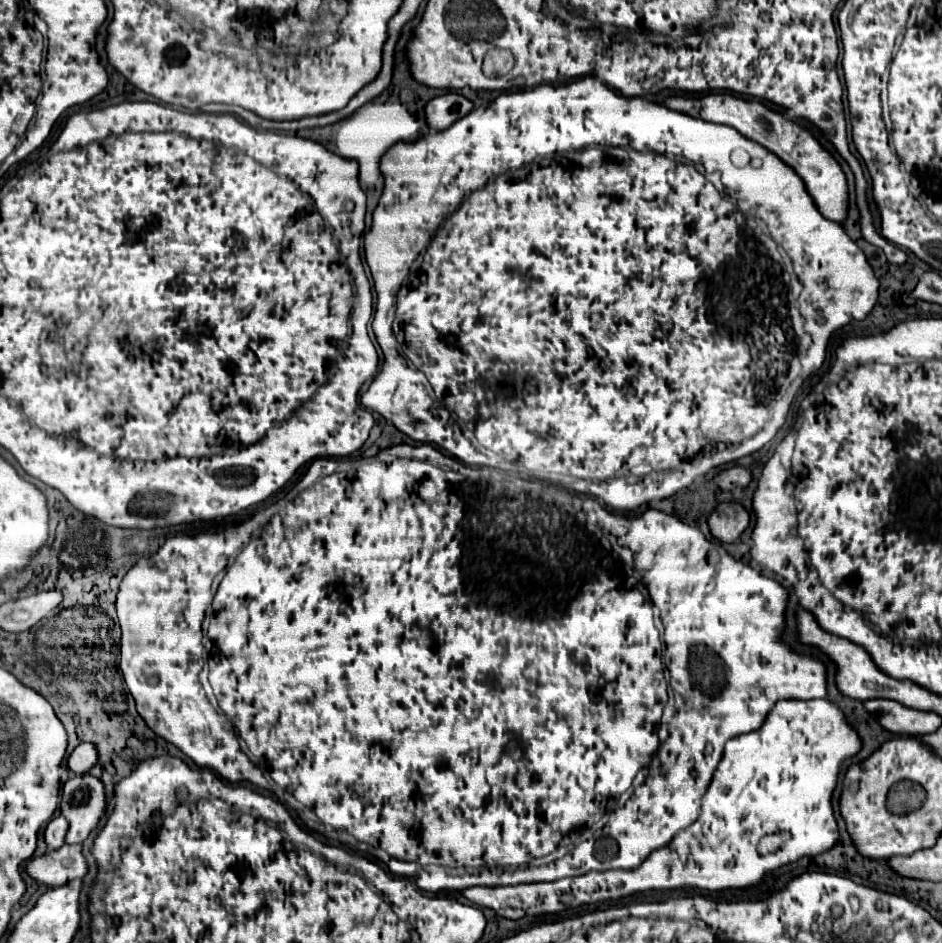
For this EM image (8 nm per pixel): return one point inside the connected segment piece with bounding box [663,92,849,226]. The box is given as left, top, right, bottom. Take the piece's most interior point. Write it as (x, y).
(780, 132)

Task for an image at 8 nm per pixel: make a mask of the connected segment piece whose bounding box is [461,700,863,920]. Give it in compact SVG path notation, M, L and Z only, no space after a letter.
M779 700L767 714L761 728L735 736L725 744L723 758L713 780L701 798L699 818L685 828L665 848L655 850L637 870L589 872L577 878L557 882L535 882L499 888L467 888L461 896L477 906L495 910L503 918L523 918L561 912L571 906L619 900L645 890L671 890L695 886L699 890L721 892L729 888L749 888L765 882L765 876L781 866L797 862L805 856L819 856L839 842L839 826L833 816L831 796L837 786L839 766L863 748L857 730L847 722L845 714L831 700Z

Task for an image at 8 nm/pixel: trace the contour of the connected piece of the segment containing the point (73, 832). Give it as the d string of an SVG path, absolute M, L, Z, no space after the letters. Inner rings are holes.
M79 774L73 776L65 782L63 786L63 794L61 794L61 802L59 802L61 814L69 820L71 828L67 832L65 842L67 844L81 844L99 824L99 820L105 816L107 812L107 796L105 796L105 786L99 778L91 776L91 774Z

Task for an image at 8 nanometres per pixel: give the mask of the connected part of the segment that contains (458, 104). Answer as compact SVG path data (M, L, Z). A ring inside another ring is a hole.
M447 92L433 98L425 106L425 116L431 130L443 130L451 126L457 118L463 118L473 110L473 102L457 92Z

